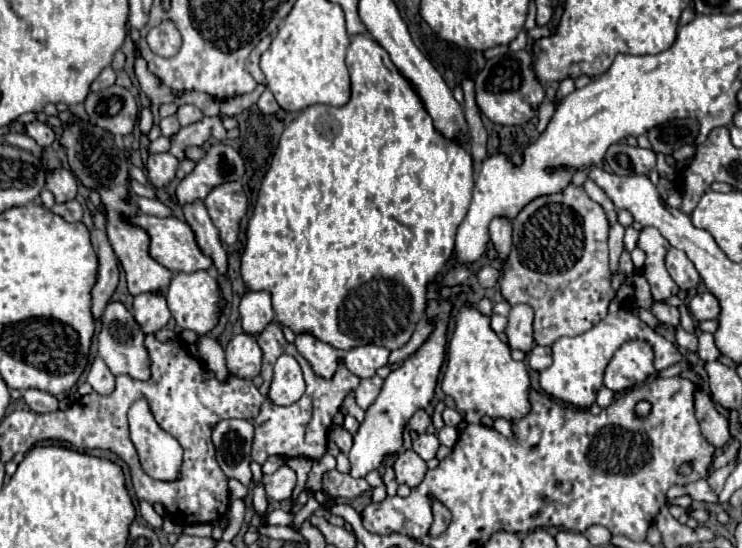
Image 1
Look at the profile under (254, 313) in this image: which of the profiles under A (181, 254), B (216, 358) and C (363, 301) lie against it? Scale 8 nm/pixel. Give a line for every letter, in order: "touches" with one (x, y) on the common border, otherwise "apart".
A: apart
B: apart
C: touches (271, 300)

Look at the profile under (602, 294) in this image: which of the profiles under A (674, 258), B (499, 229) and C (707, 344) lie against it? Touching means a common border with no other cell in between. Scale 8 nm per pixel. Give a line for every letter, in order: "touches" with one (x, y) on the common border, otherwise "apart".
A: apart
B: touches (511, 240)
C: apart

